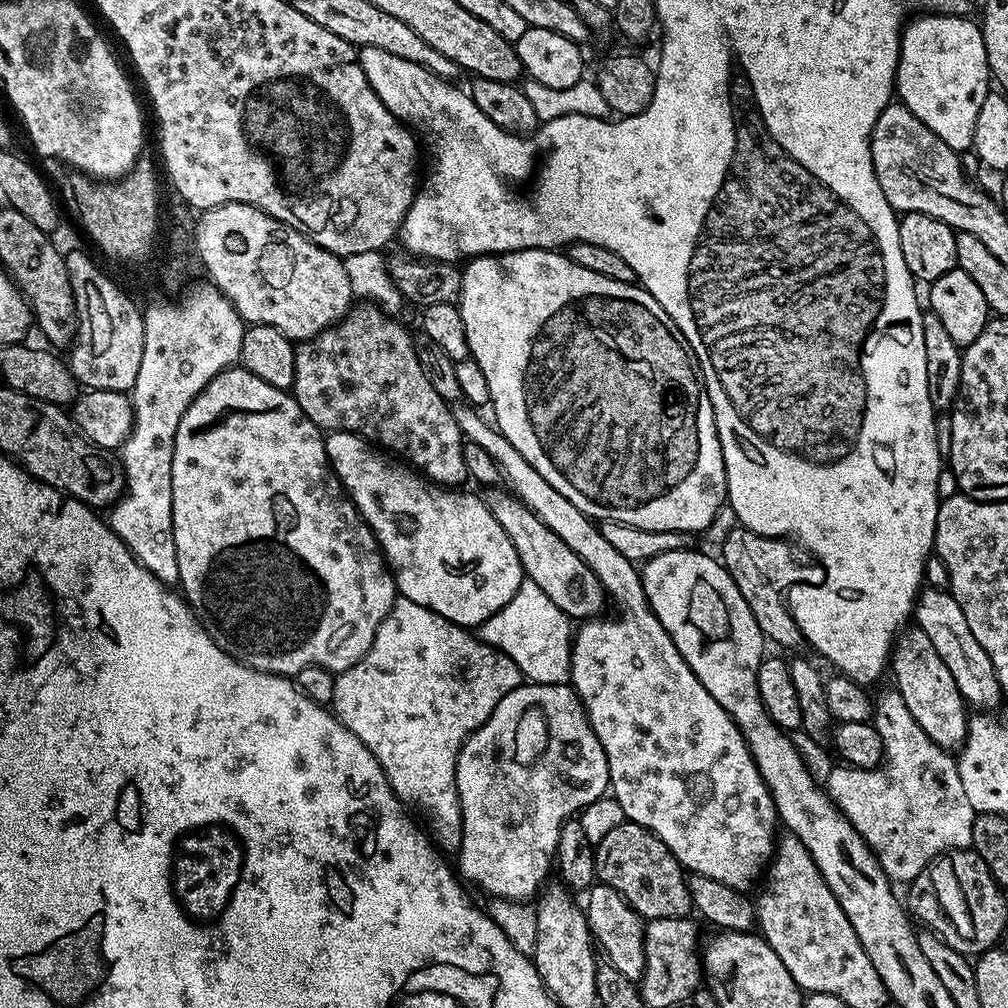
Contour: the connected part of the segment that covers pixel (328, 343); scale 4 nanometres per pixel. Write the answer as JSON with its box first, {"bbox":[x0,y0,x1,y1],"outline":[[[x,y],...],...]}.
{"bbox":[291,302,469,486],"outline":[[[367,302],[353,303],[348,313],[310,340],[296,344],[294,382],[291,393],[298,406],[325,433],[349,432],[369,444],[403,458],[417,472],[441,486],[460,486],[469,479],[463,448],[466,439],[460,432],[449,401],[434,390],[422,370],[416,353],[417,341],[391,315]]]}

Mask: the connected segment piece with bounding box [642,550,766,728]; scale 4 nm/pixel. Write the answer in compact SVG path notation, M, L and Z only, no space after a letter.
M683 550L660 553L643 565L642 575L644 578L644 589L646 590L648 606L654 610L658 622L662 622L662 626L670 634L674 646L681 654L683 654L684 661L688 663L690 670L694 670L694 674L702 682L702 686L706 686L710 690L710 694L714 694L714 702L718 702L718 706L722 706L729 714L731 714L739 728L746 727L750 724L750 719L748 719L748 712L750 713L749 689L753 685L753 667L756 664L760 665L760 663L765 660L766 651L764 652L764 647L766 647L766 641L763 634L757 629L754 618L748 615L748 607L746 606L746 602L742 600L738 594L738 586L732 584L732 579L726 575L723 567L718 566L715 559L713 559L714 561L700 560L698 553L690 551L691 550Z

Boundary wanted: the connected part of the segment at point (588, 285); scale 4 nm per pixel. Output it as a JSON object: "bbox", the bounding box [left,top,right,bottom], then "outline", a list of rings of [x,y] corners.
{"bbox":[458,248,728,533],"outline":[[[531,248],[521,252],[502,252],[499,256],[473,256],[463,265],[458,301],[462,326],[466,330],[468,355],[482,366],[492,399],[490,411],[496,415],[496,428],[509,440],[526,460],[559,494],[593,521],[613,520],[626,526],[640,527],[646,531],[674,531],[703,533],[712,525],[720,508],[728,499],[726,466],[722,458],[722,446],[718,442],[718,430],[714,422],[714,410],[710,406],[708,392],[700,374],[700,363],[692,347],[686,342],[682,330],[674,326],[674,318],[654,302],[652,295],[636,284],[618,282],[606,278],[586,266],[578,266],[560,250]]]}

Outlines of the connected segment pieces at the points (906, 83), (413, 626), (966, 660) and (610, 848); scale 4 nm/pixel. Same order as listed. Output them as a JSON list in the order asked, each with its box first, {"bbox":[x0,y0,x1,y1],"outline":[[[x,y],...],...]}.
[{"bbox":[896,14,990,154],"outline":[[[923,14],[917,20],[909,19],[900,34],[900,61],[896,70],[896,91],[899,103],[908,107],[918,122],[926,122],[946,146],[958,154],[971,149],[974,126],[980,109],[980,98],[990,90],[990,73],[984,33],[981,25],[972,18],[957,18],[952,14]]]},{"bbox":[330,596,522,853],"outline":[[[400,596],[374,634],[370,650],[354,666],[336,676],[330,708],[378,758],[390,786],[401,800],[417,804],[436,827],[435,841],[445,853],[455,853],[462,842],[462,814],[456,785],[456,759],[464,739],[494,714],[494,706],[522,682],[518,666],[506,654],[490,647],[479,635],[442,618],[418,602]]]},{"bbox":[913,587,1004,712],"outline":[[[925,587],[917,597],[913,617],[917,627],[923,630],[926,638],[933,643],[934,650],[941,655],[942,662],[949,667],[950,674],[954,676],[955,684],[965,701],[969,705],[979,706],[977,709],[982,712],[999,709],[1000,702],[1004,699],[1004,693],[998,682],[993,662],[971,633],[970,626],[967,625],[966,614],[962,613],[962,608],[952,596],[951,591],[944,588],[938,590]]]},{"bbox":[596,822,693,921],"outline":[[[627,822],[615,826],[610,830],[596,849],[596,875],[599,883],[608,884],[634,911],[643,916],[645,921],[657,920],[658,918],[674,918],[675,916],[687,917],[693,911],[690,890],[688,889],[688,876],[686,869],[676,861],[674,854],[666,850],[666,846],[650,830],[646,830],[637,824]]]}]

